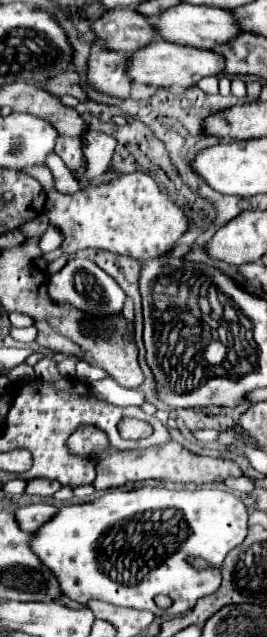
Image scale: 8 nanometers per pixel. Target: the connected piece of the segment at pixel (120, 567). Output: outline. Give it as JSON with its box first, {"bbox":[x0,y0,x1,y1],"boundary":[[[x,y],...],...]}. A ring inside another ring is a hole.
{"bbox":[30,487,248,617],"boundary":[[[140,487],[132,491],[108,491],[106,495],[76,505],[58,507],[56,515],[46,521],[30,539],[30,549],[38,553],[42,565],[54,571],[58,585],[66,597],[86,605],[90,599],[104,599],[104,603],[116,607],[132,607],[152,611],[156,617],[182,615],[190,611],[204,595],[214,593],[220,587],[220,571],[216,571],[226,555],[238,547],[248,535],[248,511],[246,505],[228,491],[216,489],[160,489]],[[188,557],[200,557],[210,563],[212,571],[196,571],[186,563]],[[156,595],[172,597],[172,607],[162,611],[154,605]]]}

